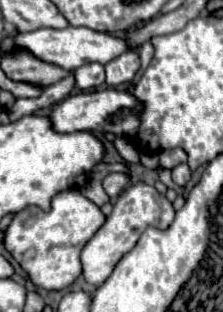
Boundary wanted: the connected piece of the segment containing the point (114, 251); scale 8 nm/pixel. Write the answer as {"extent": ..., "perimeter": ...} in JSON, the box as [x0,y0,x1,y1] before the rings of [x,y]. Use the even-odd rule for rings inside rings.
{"extent":[81,183,175,287],"perimeter":[[[135,183],[129,185],[115,201],[113,213],[107,217],[105,225],[93,235],[93,239],[83,247],[81,251],[81,263],[83,263],[83,277],[89,285],[99,287],[113,271],[113,267],[119,263],[119,259],[129,253],[141,233],[147,227],[157,227],[157,229],[167,229],[175,219],[175,209],[167,201],[165,195],[159,195],[155,187],[147,183]]]}

